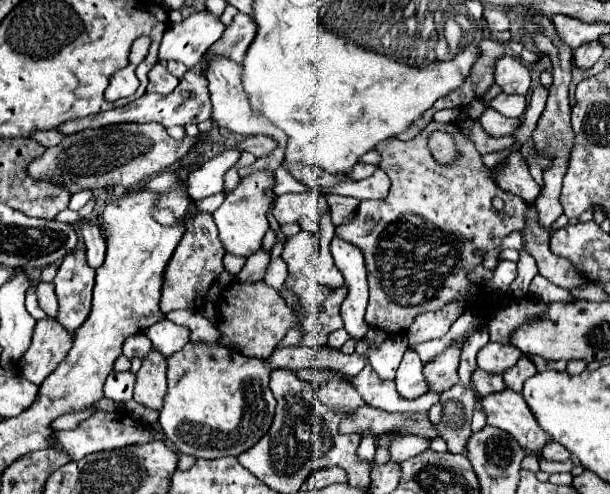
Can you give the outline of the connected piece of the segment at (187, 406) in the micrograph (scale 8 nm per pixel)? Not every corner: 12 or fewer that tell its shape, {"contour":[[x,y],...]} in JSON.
{"contour":[[188,342],[168,356],[166,438],[194,458],[238,456],[274,420],[278,366],[350,378],[342,350],[248,358]]}

